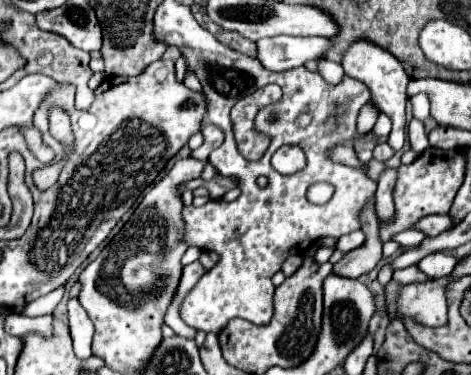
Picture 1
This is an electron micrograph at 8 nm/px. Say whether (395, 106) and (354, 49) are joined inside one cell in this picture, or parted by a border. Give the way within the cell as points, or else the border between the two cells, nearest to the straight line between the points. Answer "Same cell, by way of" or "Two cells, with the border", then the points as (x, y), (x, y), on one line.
Same cell, by way of (395, 91)

